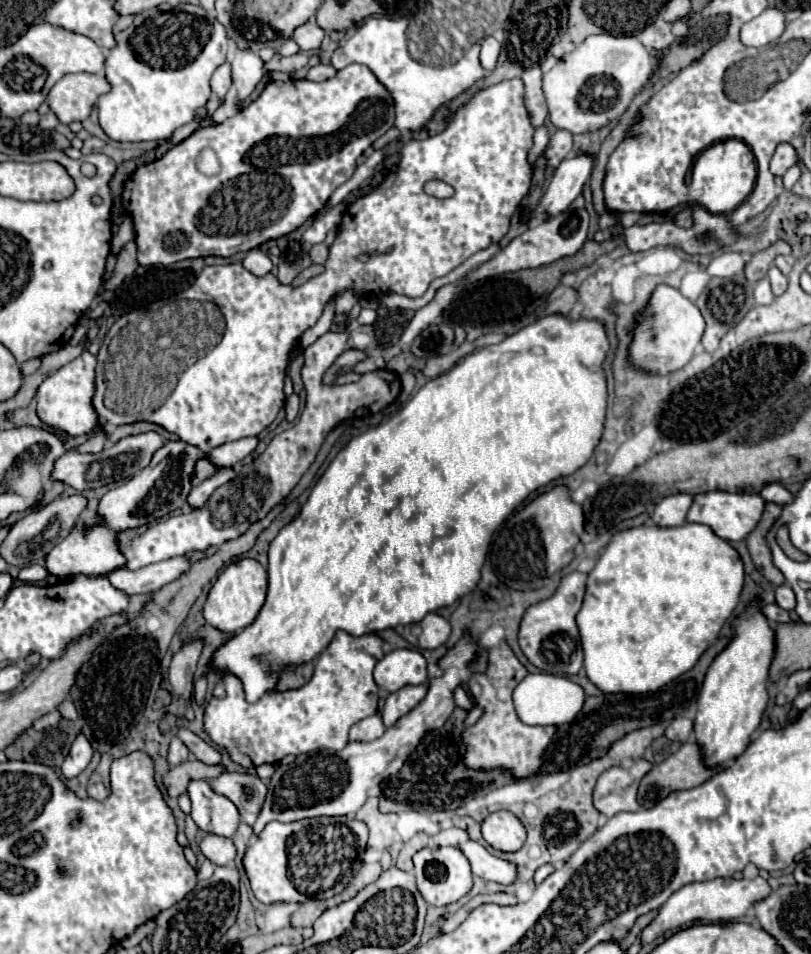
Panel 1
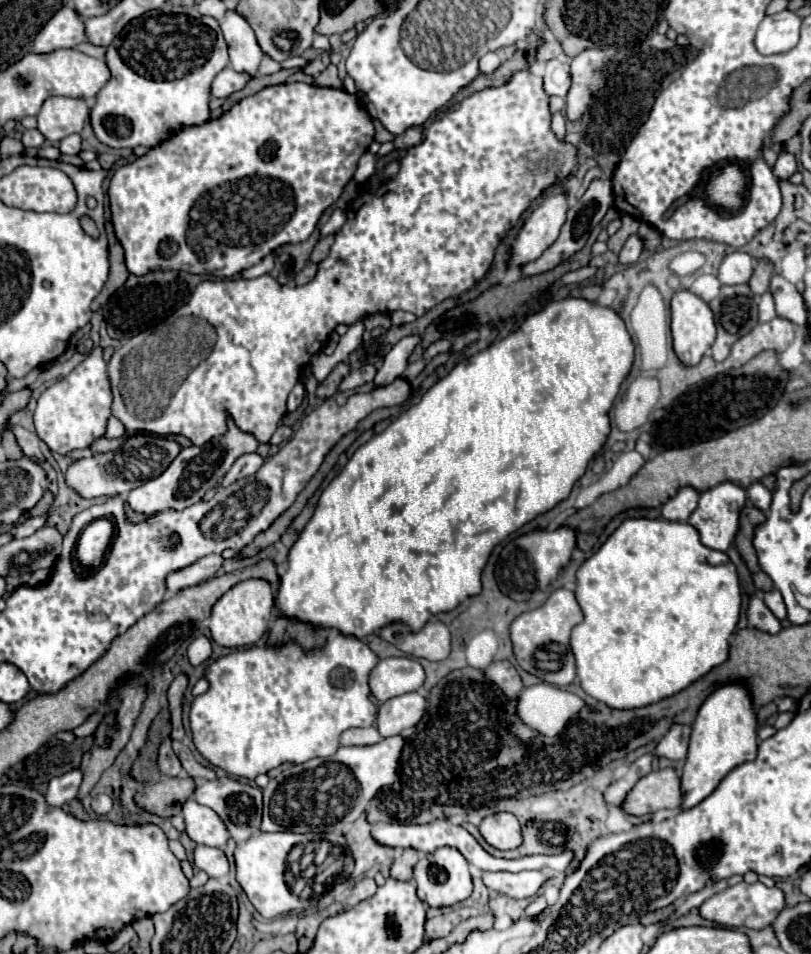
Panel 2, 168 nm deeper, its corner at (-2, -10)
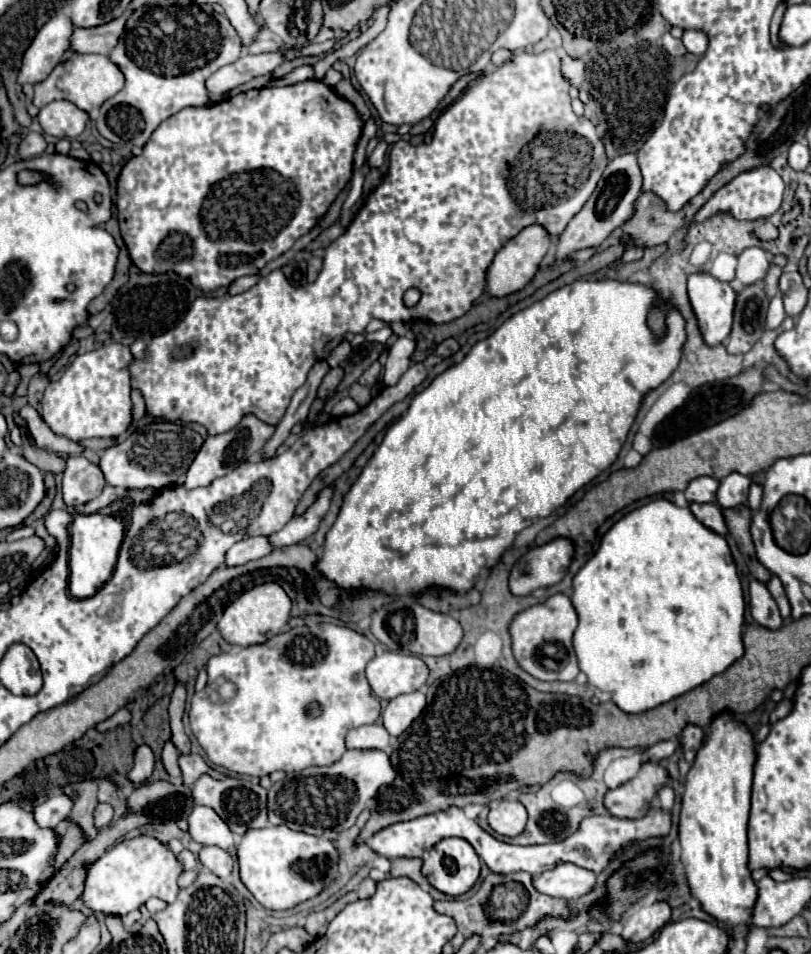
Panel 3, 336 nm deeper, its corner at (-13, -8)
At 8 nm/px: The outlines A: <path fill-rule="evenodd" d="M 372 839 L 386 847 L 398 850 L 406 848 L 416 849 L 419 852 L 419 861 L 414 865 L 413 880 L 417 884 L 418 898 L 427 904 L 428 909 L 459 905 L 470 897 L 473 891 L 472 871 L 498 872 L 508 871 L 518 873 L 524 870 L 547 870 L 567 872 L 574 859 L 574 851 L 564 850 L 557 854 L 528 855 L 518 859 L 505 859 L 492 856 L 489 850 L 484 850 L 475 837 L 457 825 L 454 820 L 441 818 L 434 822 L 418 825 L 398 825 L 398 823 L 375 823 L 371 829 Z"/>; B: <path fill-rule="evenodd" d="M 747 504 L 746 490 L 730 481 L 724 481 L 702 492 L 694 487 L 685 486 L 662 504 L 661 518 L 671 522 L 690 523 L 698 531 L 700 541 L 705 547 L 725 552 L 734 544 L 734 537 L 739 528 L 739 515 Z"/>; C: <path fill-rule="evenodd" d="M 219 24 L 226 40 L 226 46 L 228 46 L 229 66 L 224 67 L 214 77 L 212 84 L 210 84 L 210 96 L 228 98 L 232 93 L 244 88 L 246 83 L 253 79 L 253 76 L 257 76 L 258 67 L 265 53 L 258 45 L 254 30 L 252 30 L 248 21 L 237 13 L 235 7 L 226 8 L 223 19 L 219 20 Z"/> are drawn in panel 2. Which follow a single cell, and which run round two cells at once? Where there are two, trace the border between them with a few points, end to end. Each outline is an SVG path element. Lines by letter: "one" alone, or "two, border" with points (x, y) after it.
A: two, border (420, 855), (430, 852), (439, 846), (451, 846), (461, 854), (472, 869)
B: two, border (700, 492), (697, 505), (687, 516), (687, 521)
C: two, border (228, 66), (238, 71), (246, 71), (252, 76)

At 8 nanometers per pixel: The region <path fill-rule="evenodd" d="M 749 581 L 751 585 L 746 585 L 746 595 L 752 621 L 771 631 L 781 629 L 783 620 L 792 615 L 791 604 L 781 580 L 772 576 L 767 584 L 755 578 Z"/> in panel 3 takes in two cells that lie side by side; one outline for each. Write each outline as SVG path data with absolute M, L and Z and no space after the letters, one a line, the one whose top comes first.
M772 576L771 580L766 584L769 593L773 596L773 600L777 603L780 615L783 619L792 615L791 604L789 604L789 598L786 597L786 591L778 580L777 576Z
M749 579L751 585L746 585L747 607L750 610L752 621L762 625L771 631L777 631L784 625L783 618L780 615L778 605L769 593L766 583Z

